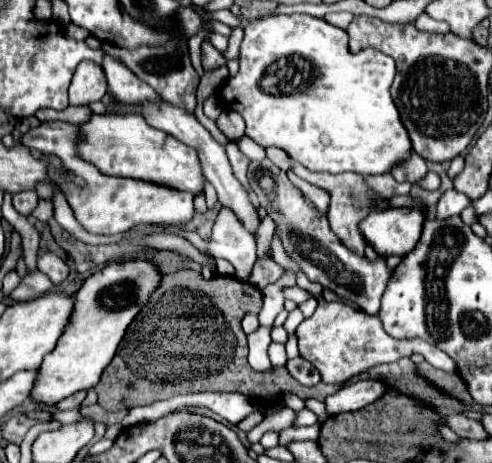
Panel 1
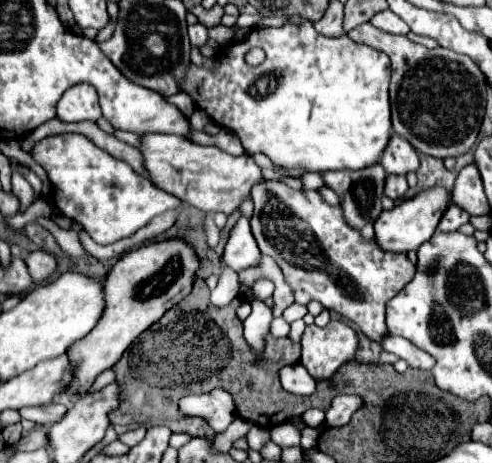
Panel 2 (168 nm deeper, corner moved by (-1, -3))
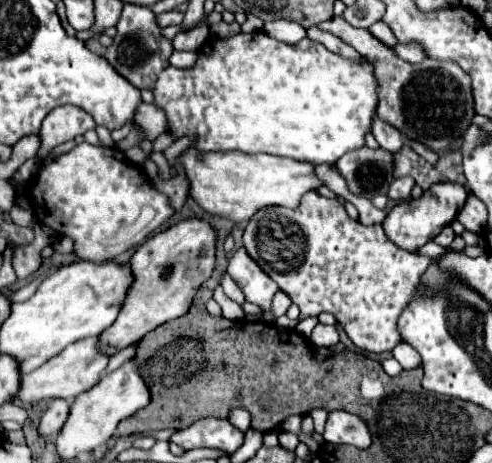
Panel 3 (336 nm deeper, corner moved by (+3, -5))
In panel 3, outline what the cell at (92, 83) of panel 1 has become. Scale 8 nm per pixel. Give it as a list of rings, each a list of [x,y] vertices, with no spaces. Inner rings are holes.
[[[71,105],[57,107],[55,111],[51,111],[51,115],[47,115],[41,125],[41,147],[37,151],[37,157],[45,159],[53,151],[53,147],[71,141],[89,129],[95,129],[95,121],[85,111],[79,111],[79,107]]]

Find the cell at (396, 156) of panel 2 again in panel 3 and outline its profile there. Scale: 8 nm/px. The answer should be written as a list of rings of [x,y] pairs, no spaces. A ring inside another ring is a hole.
[[[379,117],[373,119],[373,125],[371,125],[371,133],[373,137],[377,139],[377,143],[391,151],[391,153],[397,153],[401,147],[403,147],[403,135],[401,131],[397,131],[395,127],[389,127],[387,123],[383,123]]]

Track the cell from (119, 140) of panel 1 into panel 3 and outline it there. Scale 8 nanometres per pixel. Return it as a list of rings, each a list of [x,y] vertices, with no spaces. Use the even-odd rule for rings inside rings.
[[[187,149],[179,163],[185,165],[191,181],[191,197],[209,213],[229,217],[233,221],[249,221],[255,211],[263,207],[289,207],[297,209],[301,197],[309,191],[317,191],[323,181],[315,175],[313,163],[301,163],[295,159],[275,157],[275,155],[247,155],[237,151],[217,151],[205,153],[199,159],[199,151]]]

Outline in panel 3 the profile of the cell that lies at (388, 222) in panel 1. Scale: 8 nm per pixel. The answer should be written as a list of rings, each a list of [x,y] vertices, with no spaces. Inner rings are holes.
[[[453,181],[437,183],[429,191],[425,191],[419,199],[409,199],[409,201],[397,203],[389,211],[387,219],[383,221],[383,229],[397,247],[403,247],[407,251],[419,251],[427,241],[435,239],[435,235],[439,235],[439,231],[457,217],[457,213],[463,209],[467,197],[469,197],[469,191],[461,183],[453,183]]]

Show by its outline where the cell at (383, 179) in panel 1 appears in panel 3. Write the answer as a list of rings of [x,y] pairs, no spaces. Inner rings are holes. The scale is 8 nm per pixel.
[[[401,177],[401,179],[395,179],[389,187],[389,199],[395,199],[395,201],[405,201],[411,197],[411,189],[415,187],[415,179],[413,177]]]

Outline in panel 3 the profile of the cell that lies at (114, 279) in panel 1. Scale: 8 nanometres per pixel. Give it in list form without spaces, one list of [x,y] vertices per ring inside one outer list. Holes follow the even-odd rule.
[[[201,217],[183,219],[145,241],[131,257],[135,281],[127,293],[119,317],[111,327],[107,327],[107,331],[99,335],[101,351],[109,351],[109,355],[113,355],[115,351],[139,341],[155,327],[187,313],[197,289],[211,277],[215,269],[215,245],[215,229]]]

